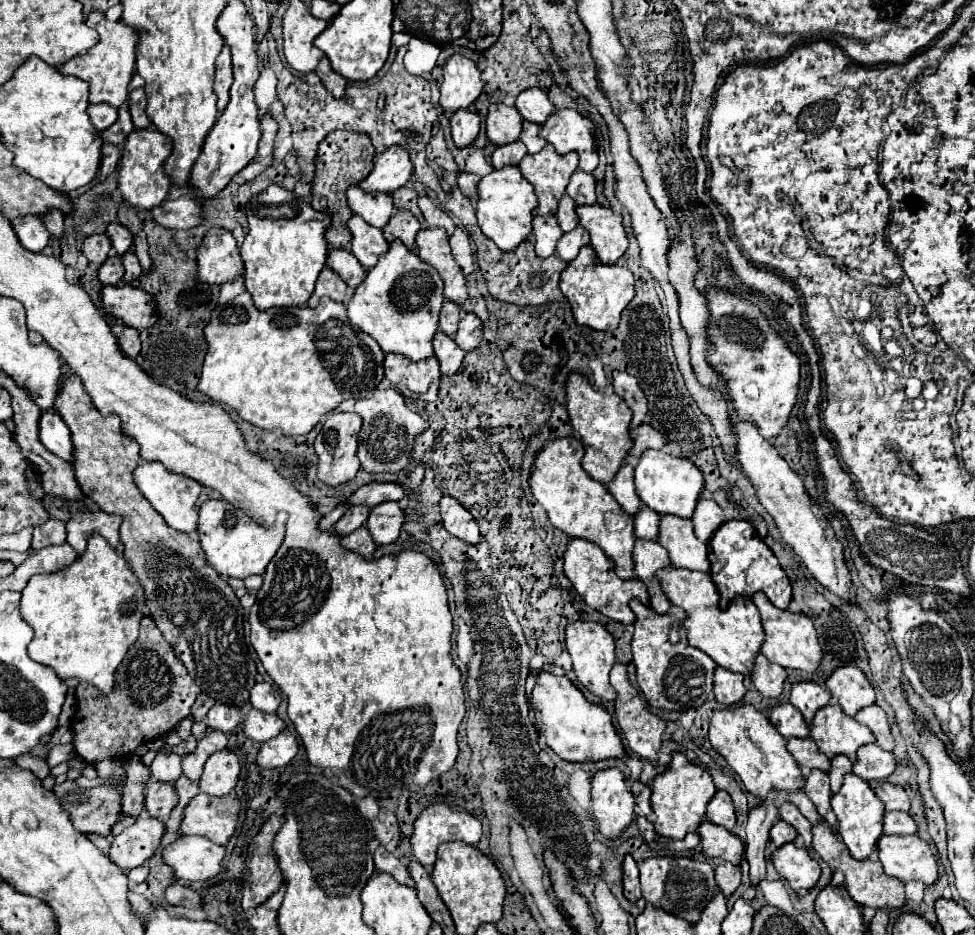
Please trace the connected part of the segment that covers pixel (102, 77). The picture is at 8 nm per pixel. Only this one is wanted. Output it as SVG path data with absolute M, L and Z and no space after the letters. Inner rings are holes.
M90 12L86 18L86 24L100 34L100 42L96 46L92 46L84 56L76 56L76 58L64 62L60 66L60 72L72 74L90 84L90 104L106 102L106 104L118 108L128 98L128 84L134 74L140 34L132 26L124 24L122 20L118 20L118 22L106 20L106 16L102 12Z

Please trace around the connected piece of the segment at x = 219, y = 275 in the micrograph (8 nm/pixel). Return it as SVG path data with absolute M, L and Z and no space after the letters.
M212 228L196 250L198 280L202 284L220 286L234 282L244 274L244 264L238 254L234 236L224 228Z

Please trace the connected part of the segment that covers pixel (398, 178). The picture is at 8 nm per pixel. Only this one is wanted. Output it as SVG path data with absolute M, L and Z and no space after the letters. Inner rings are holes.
M390 146L374 158L372 172L360 182L368 192L394 192L402 188L414 172L410 154L400 146Z

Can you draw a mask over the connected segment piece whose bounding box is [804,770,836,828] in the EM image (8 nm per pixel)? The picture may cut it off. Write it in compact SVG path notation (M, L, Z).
M812 770L804 782L804 792L808 794L808 798L814 802L818 814L828 820L834 828L836 828L836 816L830 808L830 786L828 786L828 774L822 770Z

